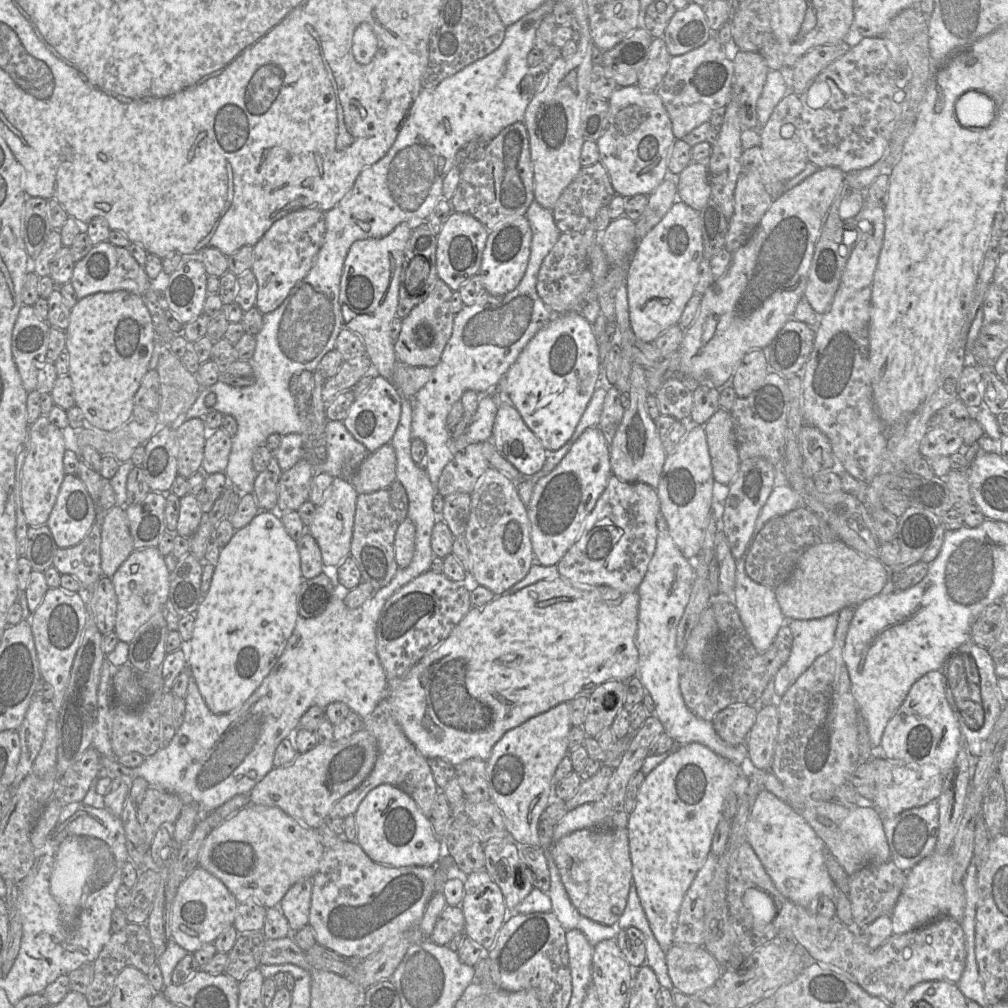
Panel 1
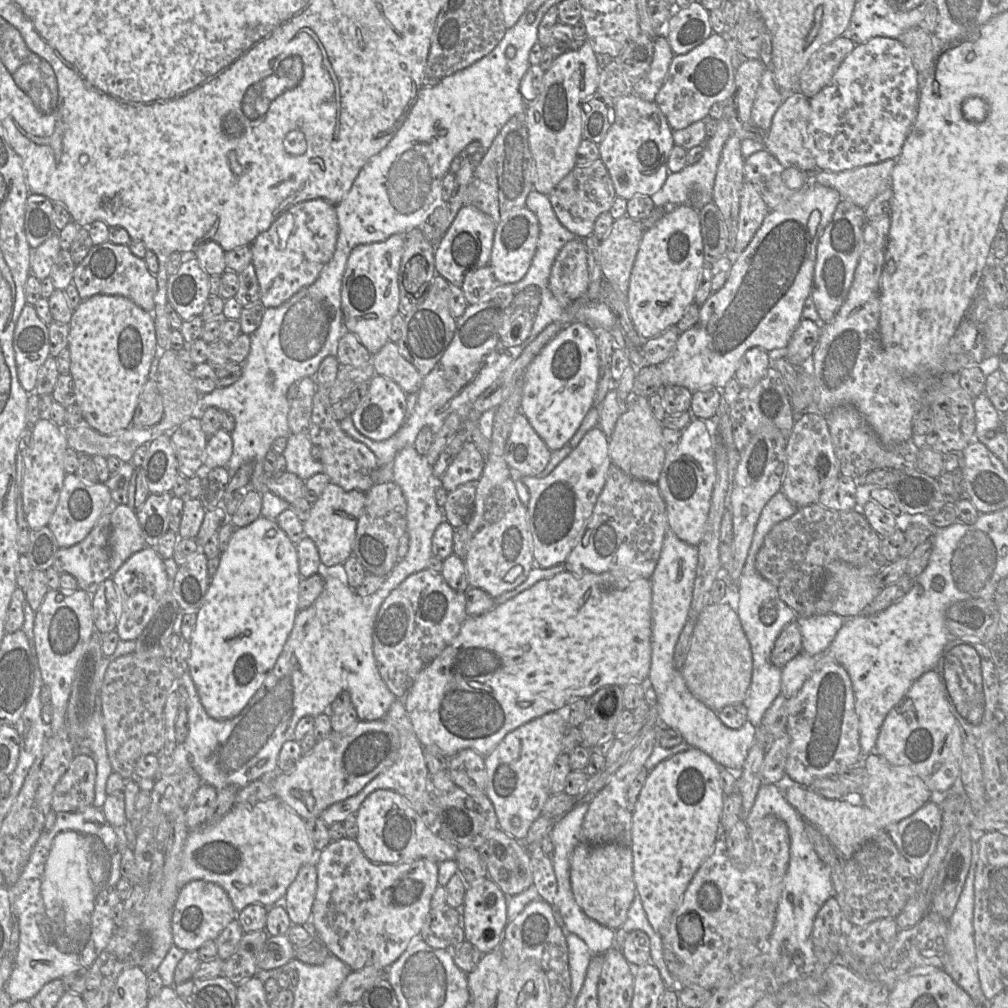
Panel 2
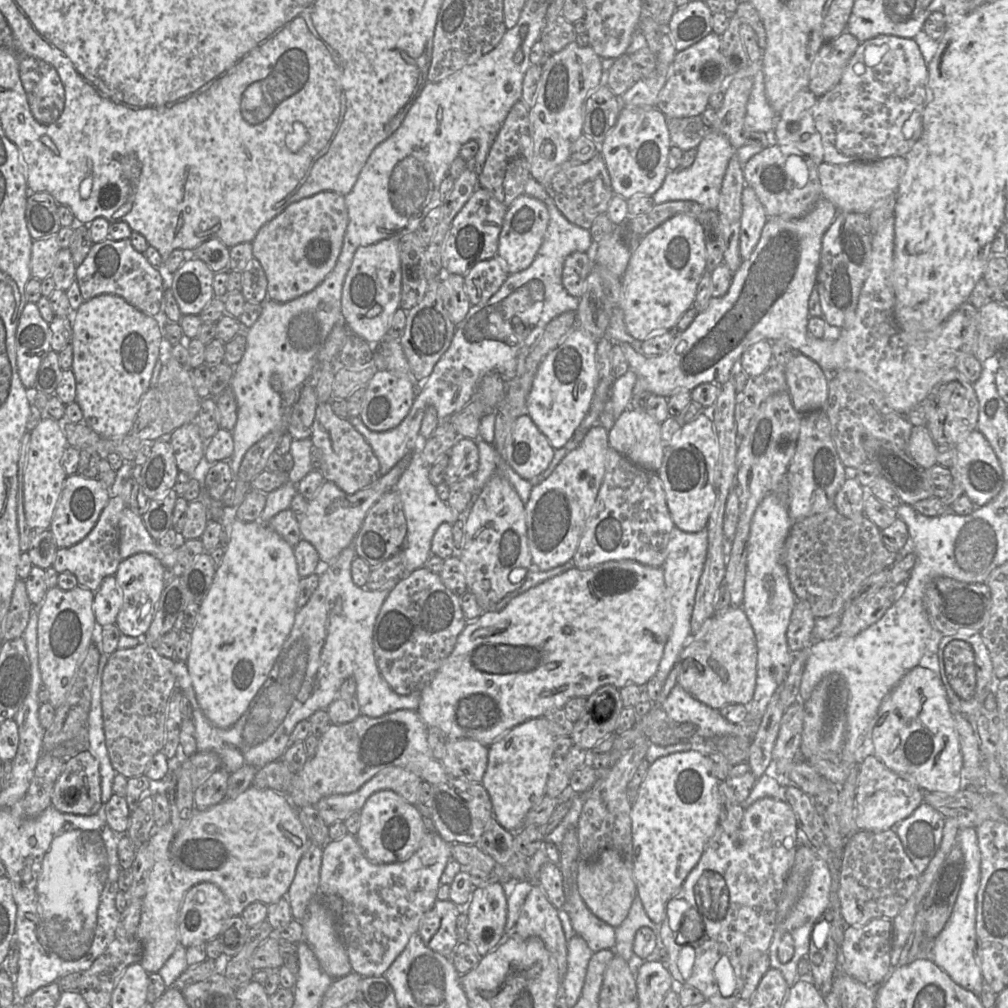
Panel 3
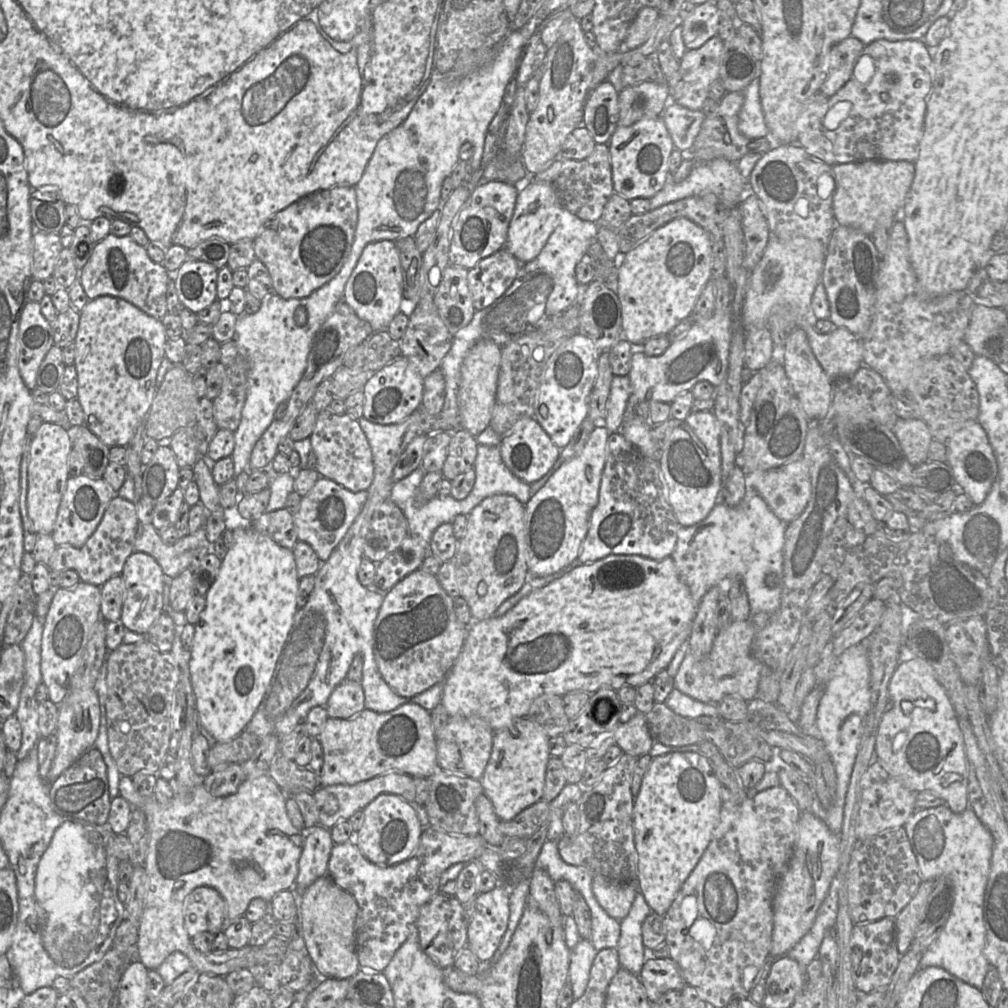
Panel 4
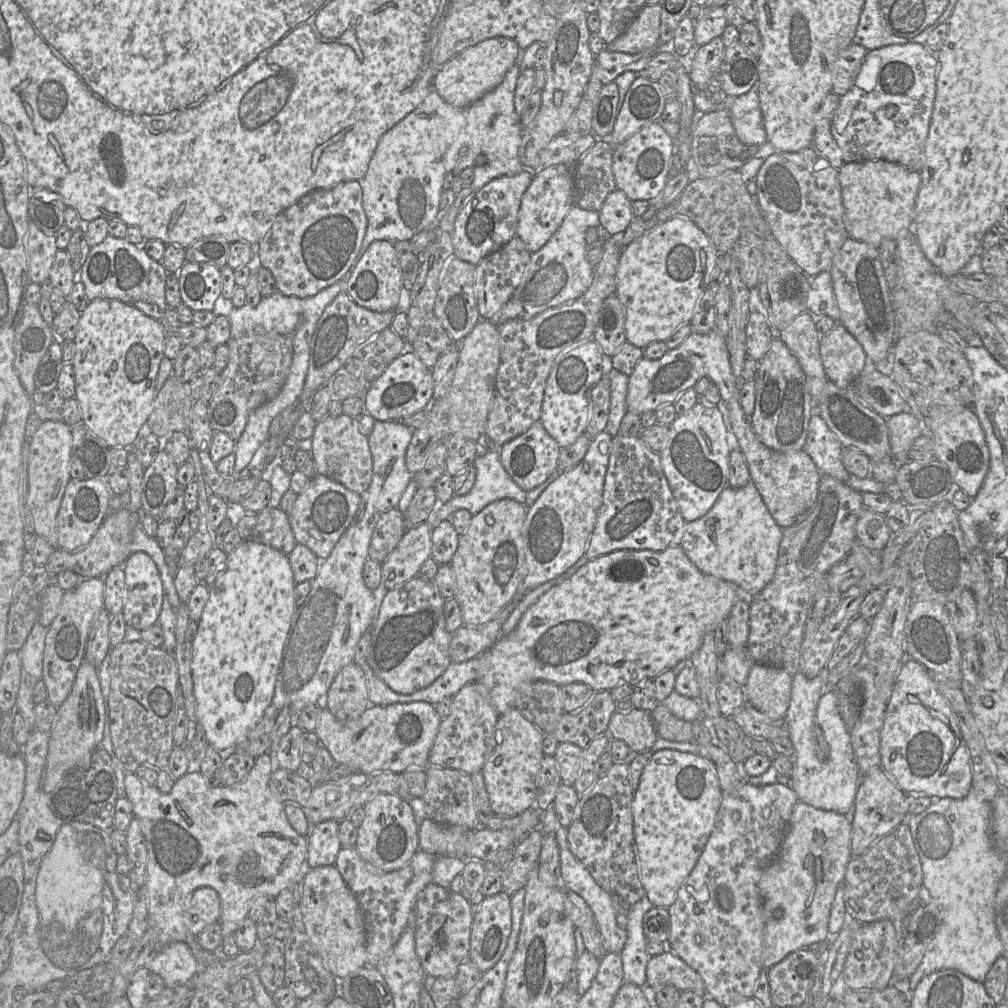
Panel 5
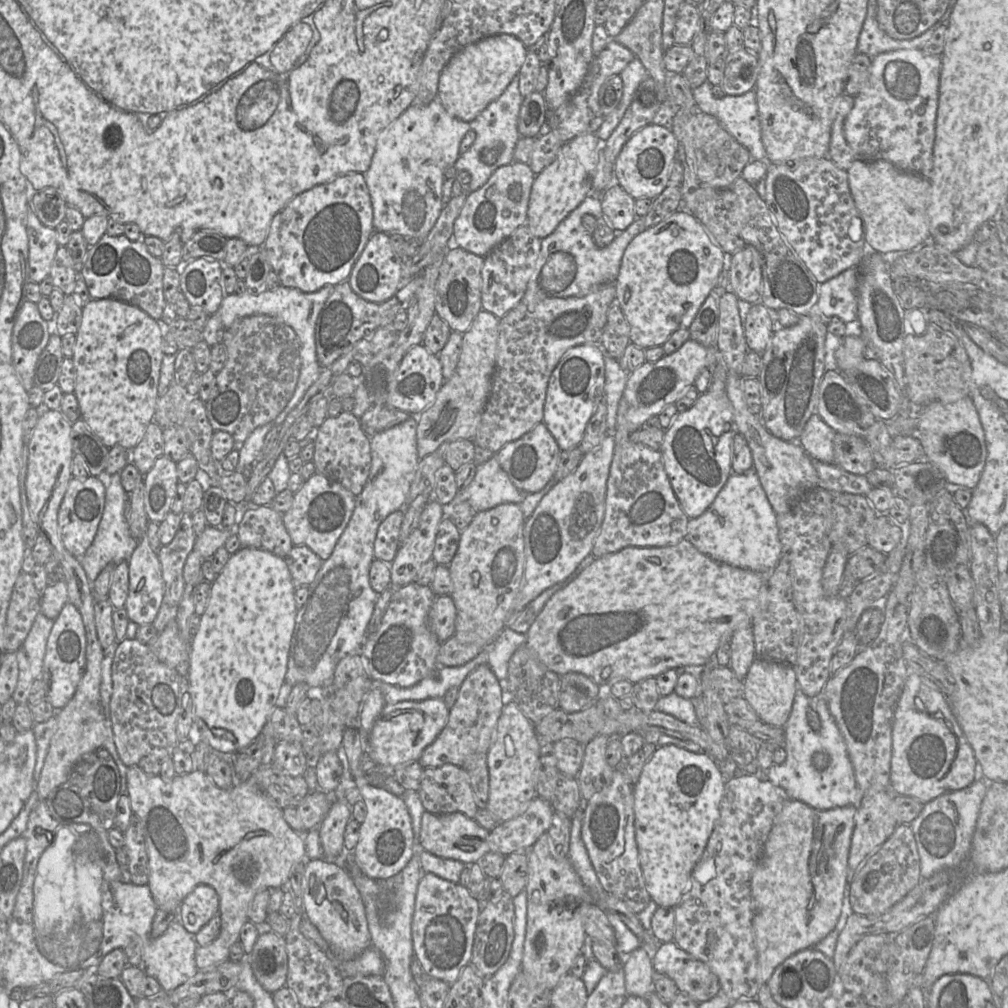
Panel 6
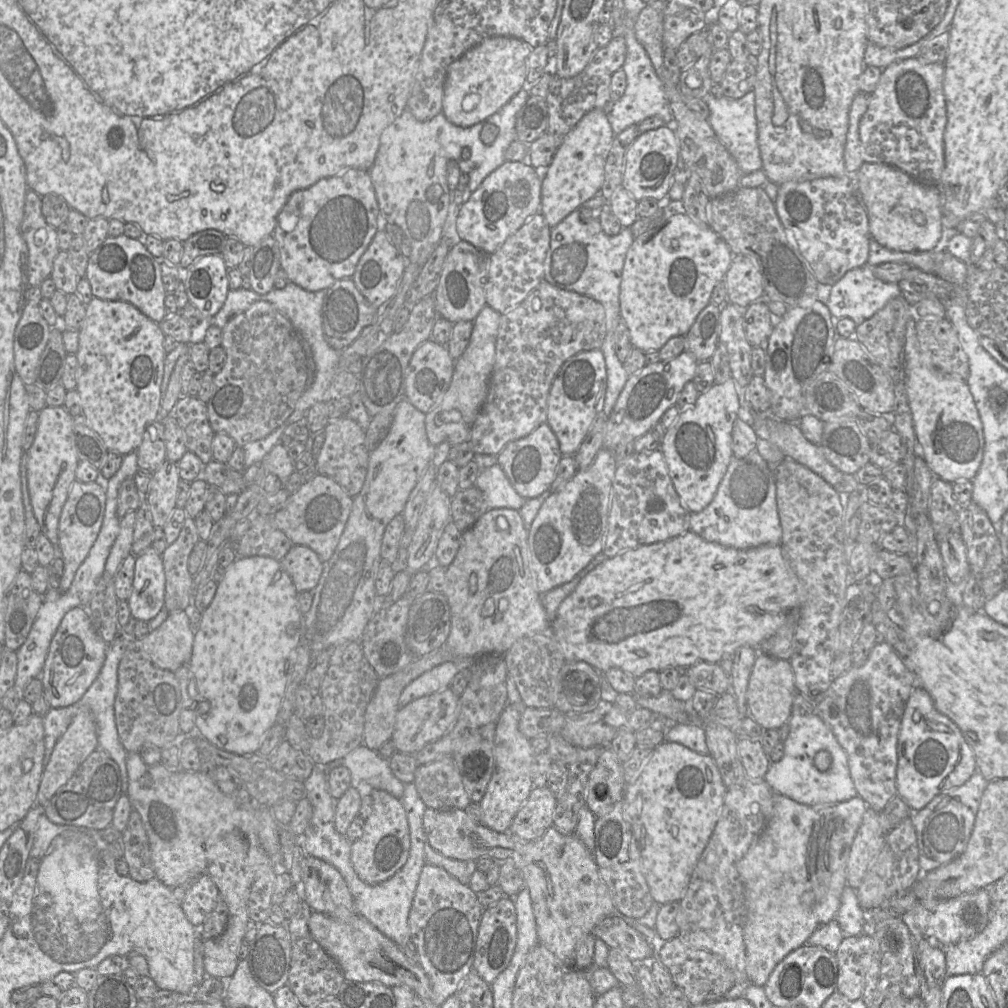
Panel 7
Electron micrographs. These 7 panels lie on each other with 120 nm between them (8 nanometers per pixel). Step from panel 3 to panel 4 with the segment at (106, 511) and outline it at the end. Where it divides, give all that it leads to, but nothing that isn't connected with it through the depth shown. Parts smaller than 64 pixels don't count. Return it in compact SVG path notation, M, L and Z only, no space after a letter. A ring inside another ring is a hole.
M115 495L86 543L81 547L58 546L46 566L55 571L75 570L82 582L101 587L113 576L121 575L127 558L135 552L138 526L135 503Z

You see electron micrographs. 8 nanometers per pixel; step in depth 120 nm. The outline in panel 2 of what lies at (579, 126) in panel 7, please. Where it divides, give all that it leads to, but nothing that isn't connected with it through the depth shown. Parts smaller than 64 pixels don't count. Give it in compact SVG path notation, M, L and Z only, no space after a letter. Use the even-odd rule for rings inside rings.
M526 206L512 209L497 224L489 261L494 277L499 284L520 281L529 270L536 252L539 236L537 216Z

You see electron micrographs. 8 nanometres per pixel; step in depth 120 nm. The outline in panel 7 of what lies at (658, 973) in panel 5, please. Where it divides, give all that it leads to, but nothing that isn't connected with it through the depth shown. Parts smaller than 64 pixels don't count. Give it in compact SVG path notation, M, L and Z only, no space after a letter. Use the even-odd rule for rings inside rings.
M678 936L664 942L658 960L668 970L674 986L684 993L691 1005L719 1000L735 985L733 972L719 956L688 946Z

